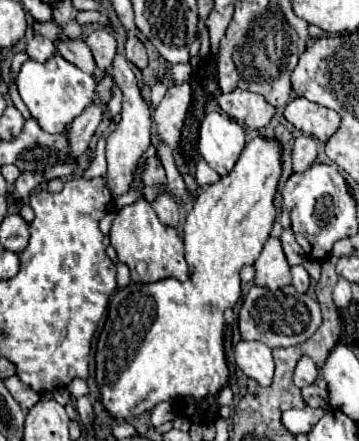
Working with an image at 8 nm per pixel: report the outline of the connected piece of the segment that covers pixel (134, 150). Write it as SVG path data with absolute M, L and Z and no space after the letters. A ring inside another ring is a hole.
M116 54L110 72L114 74L114 80L122 90L122 112L120 112L120 122L116 124L114 132L110 132L110 136L106 138L106 158L108 158L108 174L106 174L106 178L110 182L110 192L112 194L124 194L130 188L132 172L136 170L140 156L150 146L152 118L150 118L150 106L142 98L142 92L140 92L140 86L136 82L136 76L132 72L130 62L126 62L124 56Z

